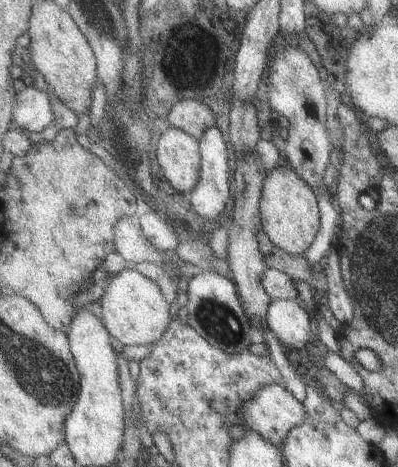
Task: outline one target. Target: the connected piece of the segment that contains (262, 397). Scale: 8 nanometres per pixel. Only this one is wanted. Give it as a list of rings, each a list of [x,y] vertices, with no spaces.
[[[263,385],[261,390],[254,394],[252,399],[248,399],[242,406],[242,415],[245,419],[245,427],[251,431],[257,431],[264,439],[276,447],[280,447],[290,430],[300,425],[308,416],[303,403],[297,401],[295,397],[281,385]]]

